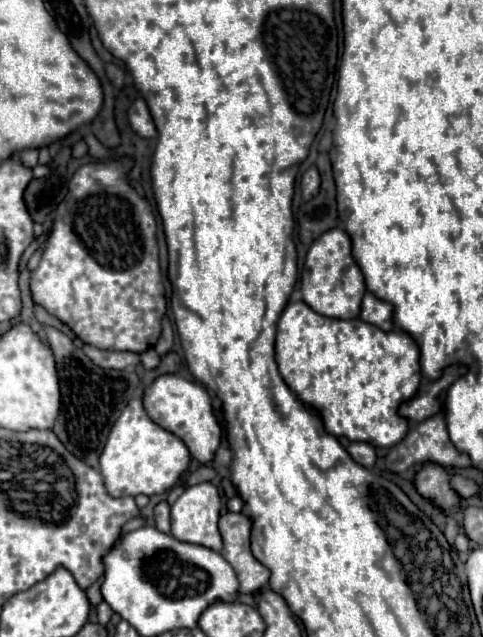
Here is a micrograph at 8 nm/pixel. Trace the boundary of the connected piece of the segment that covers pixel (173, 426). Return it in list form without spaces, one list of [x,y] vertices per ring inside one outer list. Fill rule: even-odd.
[[[162,374],[144,390],[144,410],[158,426],[176,434],[198,462],[206,464],[214,458],[222,430],[212,414],[208,392],[200,384],[184,380],[178,374]]]

